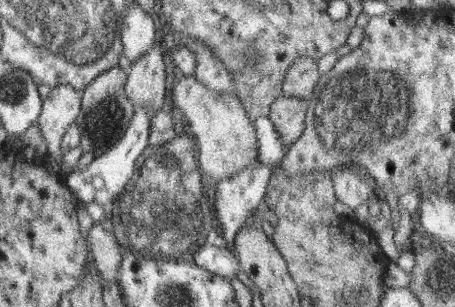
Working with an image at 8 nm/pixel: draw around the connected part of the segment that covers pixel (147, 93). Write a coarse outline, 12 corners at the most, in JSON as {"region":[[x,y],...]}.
{"region":[[156,44],[132,63],[134,107],[161,109],[166,65]]}

